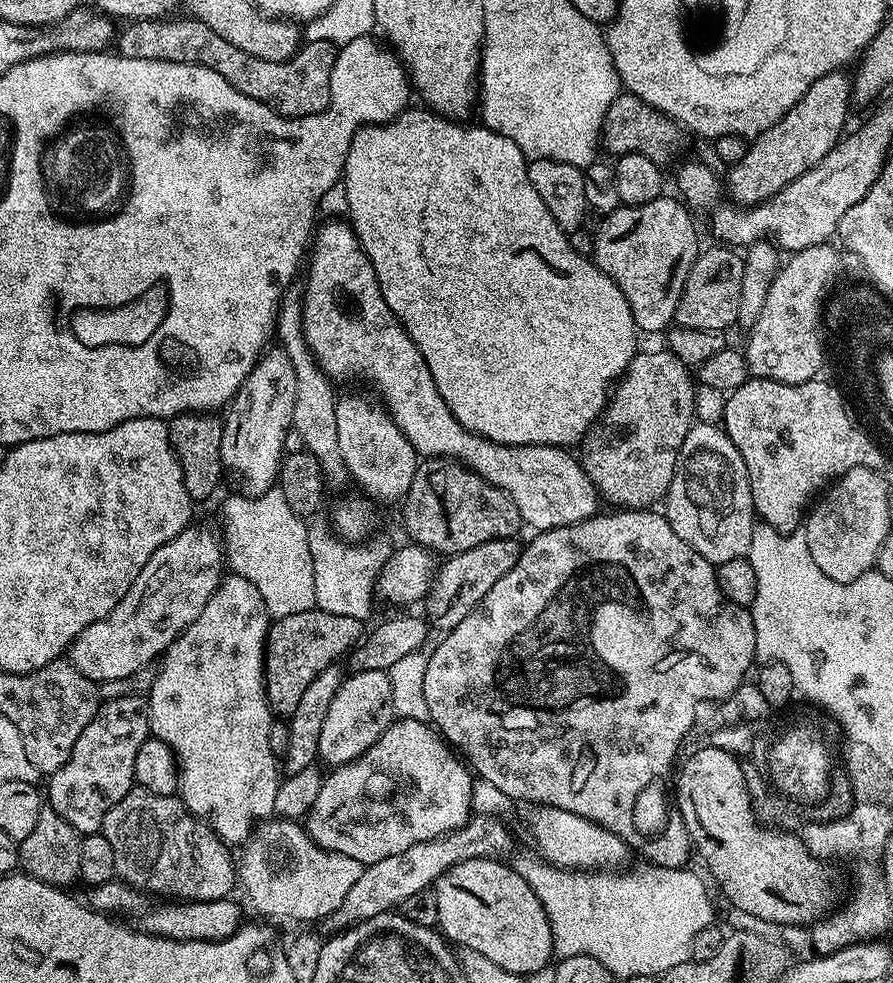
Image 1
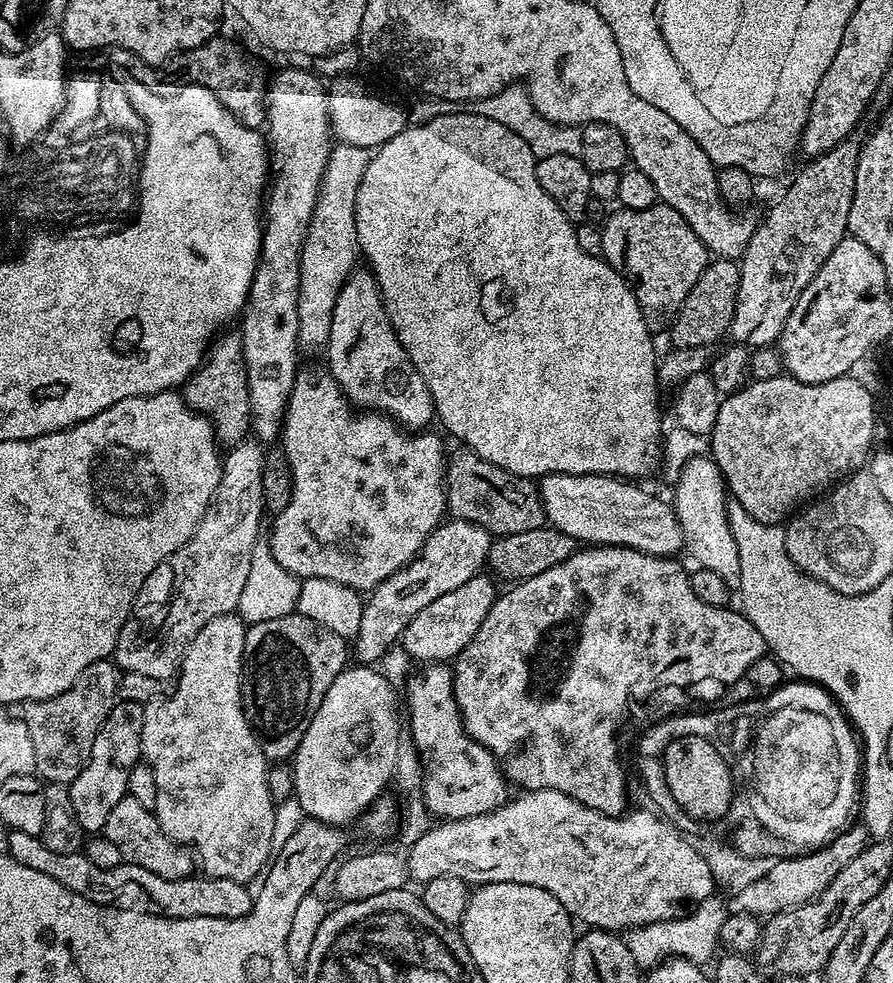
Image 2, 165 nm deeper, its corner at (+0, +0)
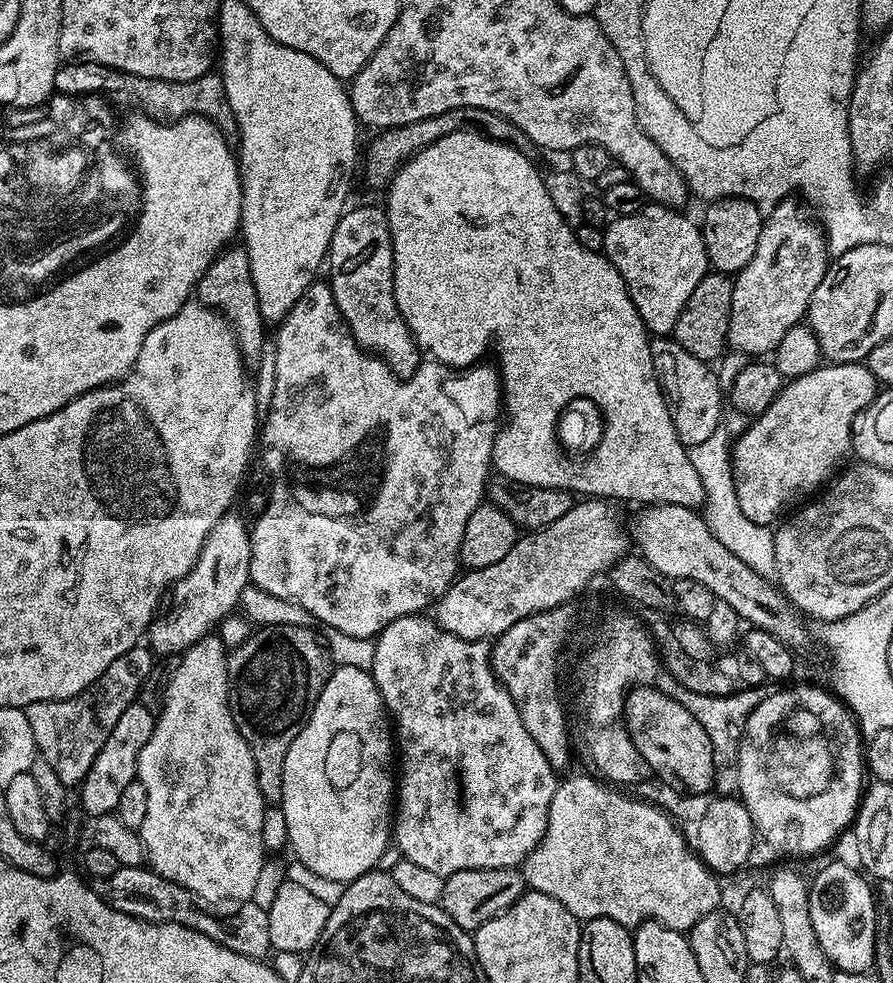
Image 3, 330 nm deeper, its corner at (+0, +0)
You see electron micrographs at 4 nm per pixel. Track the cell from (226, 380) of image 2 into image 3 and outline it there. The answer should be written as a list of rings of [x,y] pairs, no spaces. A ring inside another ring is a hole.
[[[229,246],[216,256],[206,274],[200,279],[200,283],[196,285],[194,296],[199,303],[216,309],[228,321],[232,333],[236,335],[236,344],[244,355],[245,365],[256,366],[266,341],[266,321],[262,318],[262,310],[258,310],[258,290],[254,290],[247,248]]]

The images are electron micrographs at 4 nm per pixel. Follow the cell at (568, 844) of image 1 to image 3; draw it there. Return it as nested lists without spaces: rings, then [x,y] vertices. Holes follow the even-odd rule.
[[[572,776],[569,780],[561,779],[556,786],[556,793],[550,802],[548,811],[548,828],[544,831],[544,836],[540,840],[540,845],[526,857],[522,865],[525,885],[533,892],[550,894],[550,898],[557,900],[570,914],[574,914],[577,920],[587,922],[594,918],[610,918],[618,922],[623,928],[629,930],[635,929],[637,924],[644,924],[648,920],[657,920],[659,924],[664,924],[668,928],[673,928],[685,934],[692,931],[693,926],[706,914],[717,911],[720,904],[720,884],[715,875],[709,871],[704,861],[689,848],[687,841],[681,836],[677,825],[660,808],[653,806],[639,798],[633,798],[631,795],[623,796],[623,791],[611,792],[607,783],[599,779],[591,780],[588,776]]]

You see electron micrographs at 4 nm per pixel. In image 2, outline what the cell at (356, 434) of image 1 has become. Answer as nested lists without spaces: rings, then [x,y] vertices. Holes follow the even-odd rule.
[[[357,267],[346,278],[334,304],[334,322],[330,322],[327,371],[357,409],[387,414],[408,430],[424,430],[436,416],[430,386],[414,370],[410,354],[402,350],[398,334],[386,314],[375,276],[367,267]]]

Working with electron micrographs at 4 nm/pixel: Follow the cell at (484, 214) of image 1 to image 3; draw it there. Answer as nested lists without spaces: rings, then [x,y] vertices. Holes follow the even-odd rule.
[[[455,132],[446,134],[446,138],[438,138],[430,146],[426,146],[416,156],[410,157],[396,171],[395,178],[386,189],[388,204],[388,225],[392,235],[394,250],[394,302],[398,302],[398,310],[410,326],[412,336],[416,339],[421,353],[428,352],[433,361],[447,366],[452,370],[471,368],[476,360],[488,347],[492,340],[500,339],[504,343],[504,368],[502,367],[502,408],[512,421],[505,423],[496,434],[492,451],[493,469],[503,479],[516,486],[530,488],[562,488],[565,492],[579,494],[584,498],[599,498],[609,502],[616,500],[633,500],[636,506],[655,506],[673,504],[686,506],[693,510],[699,509],[704,502],[702,478],[698,478],[698,470],[690,463],[688,449],[678,438],[674,430],[674,422],[670,418],[668,403],[664,400],[664,391],[654,370],[652,361],[652,345],[650,333],[645,328],[638,310],[628,293],[626,282],[618,274],[618,270],[603,252],[586,250],[578,242],[576,229],[558,214],[554,202],[544,185],[544,176],[532,163],[533,157],[524,153],[519,147],[511,148],[511,143],[503,140],[492,140],[480,132]],[[572,399],[590,399],[600,408],[604,418],[604,436],[595,449],[583,458],[566,454],[556,437],[556,423],[560,413]]]

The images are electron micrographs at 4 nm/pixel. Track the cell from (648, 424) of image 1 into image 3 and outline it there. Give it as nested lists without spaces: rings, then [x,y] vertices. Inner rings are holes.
[[[789,198],[781,200],[771,212],[767,213],[764,225],[762,226],[762,234],[758,238],[758,250],[754,250],[754,258],[750,258],[750,262],[746,262],[746,266],[741,272],[735,273],[732,280],[732,313],[730,314],[730,322],[728,323],[728,342],[727,347],[733,352],[742,352],[748,358],[764,358],[767,354],[775,353],[778,342],[782,342],[782,337],[786,335],[786,330],[790,330],[795,324],[801,323],[808,315],[808,307],[810,306],[810,298],[814,294],[814,290],[818,290],[818,282],[822,282],[824,275],[828,273],[828,265],[830,263],[830,251],[828,249],[828,241],[825,239],[825,231],[819,223],[810,221],[804,217],[804,212],[795,204],[795,199]]]

